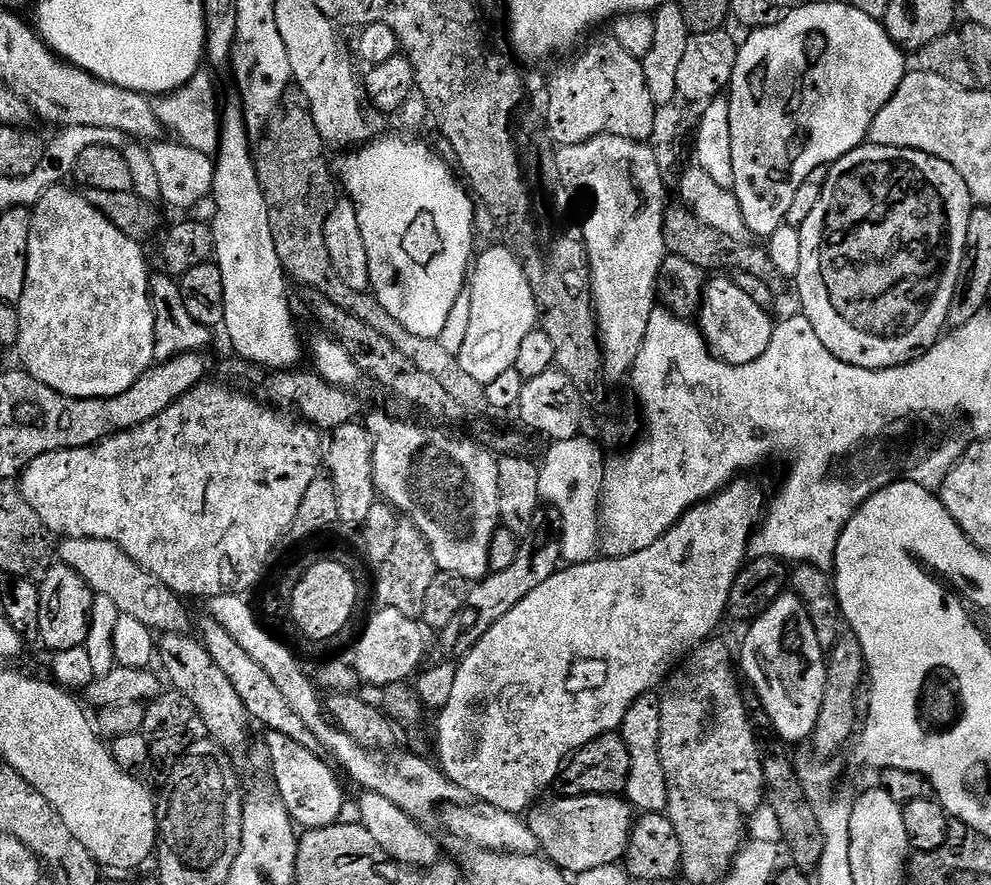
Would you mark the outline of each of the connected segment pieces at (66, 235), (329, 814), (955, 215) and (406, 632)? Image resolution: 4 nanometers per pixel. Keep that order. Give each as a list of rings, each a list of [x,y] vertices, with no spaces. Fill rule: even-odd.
[[[66,187],[46,190],[31,209],[26,290],[18,305],[22,334],[18,334],[15,351],[20,352],[23,371],[55,392],[83,400],[110,398],[130,390],[156,360],[150,267],[141,241],[122,234],[90,206],[85,195]]]
[[[268,732],[265,737],[262,744],[268,754],[270,779],[293,824],[307,830],[337,823],[343,817],[340,815],[344,812],[344,788],[332,773],[333,765],[320,752],[306,750],[306,746],[294,742],[294,738],[286,738],[286,734]]]
[[[868,142],[831,165],[822,186],[822,198],[818,198],[810,218],[806,218],[806,222],[800,227],[802,266],[798,266],[798,274],[794,277],[794,284],[800,291],[800,304],[804,307],[801,308],[802,315],[810,322],[810,326],[814,326],[814,334],[818,334],[822,346],[826,346],[826,350],[830,350],[834,358],[850,366],[862,366],[870,370],[897,368],[927,352],[941,339],[948,323],[950,298],[954,298],[954,286],[958,282],[958,270],[962,266],[966,250],[966,226],[970,222],[973,207],[974,201],[966,182],[962,182],[962,174],[958,174],[958,170],[954,170],[950,162],[942,162],[912,148],[887,148],[885,144]]]
[[[381,607],[368,620],[360,641],[356,644],[354,667],[364,684],[379,686],[405,683],[421,671],[424,660],[425,629],[413,617],[398,614],[398,610]],[[421,663],[421,664],[420,664]]]

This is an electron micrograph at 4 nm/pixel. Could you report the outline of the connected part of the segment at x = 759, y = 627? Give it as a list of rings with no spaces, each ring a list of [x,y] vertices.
[[[783,594],[747,628],[740,652],[738,648],[743,679],[752,683],[773,730],[782,739],[792,744],[807,741],[816,728],[818,710],[822,710],[828,661],[806,606],[799,596]]]

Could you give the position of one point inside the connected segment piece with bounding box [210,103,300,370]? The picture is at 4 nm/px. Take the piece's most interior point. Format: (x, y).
(260, 326)

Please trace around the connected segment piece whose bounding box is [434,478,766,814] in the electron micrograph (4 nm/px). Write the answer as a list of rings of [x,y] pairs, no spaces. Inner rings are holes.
[[[743,479],[733,480],[721,492],[693,506],[677,524],[666,530],[666,534],[662,534],[662,538],[658,538],[658,542],[654,542],[654,546],[646,546],[646,550],[638,550],[638,554],[593,558],[584,564],[561,567],[550,578],[546,578],[546,582],[542,582],[538,590],[526,594],[526,598],[522,598],[522,602],[518,602],[518,606],[514,606],[514,610],[510,610],[506,618],[498,618],[498,622],[494,622],[490,630],[486,630],[483,638],[459,661],[454,678],[454,691],[450,693],[446,706],[439,709],[437,715],[440,717],[436,720],[434,752],[440,755],[438,767],[446,778],[450,778],[450,782],[462,786],[462,790],[477,796],[482,802],[490,802],[490,806],[498,806],[498,810],[527,813],[528,809],[537,803],[536,795],[555,785],[560,769],[573,752],[602,734],[617,731],[626,718],[626,710],[630,710],[634,701],[659,689],[684,657],[715,633],[712,631],[719,626],[720,619],[725,619],[728,612],[731,588],[749,559],[752,537],[760,527],[766,511],[763,490],[754,481]]]

